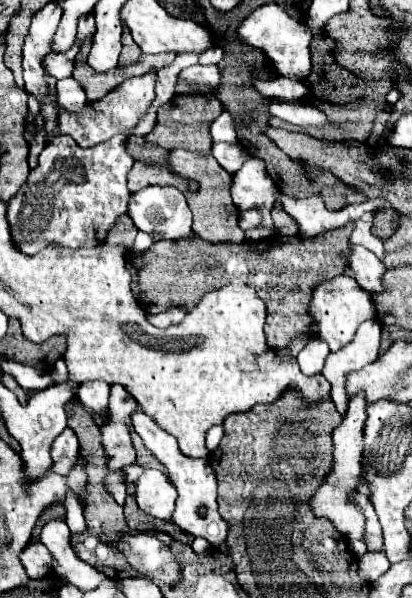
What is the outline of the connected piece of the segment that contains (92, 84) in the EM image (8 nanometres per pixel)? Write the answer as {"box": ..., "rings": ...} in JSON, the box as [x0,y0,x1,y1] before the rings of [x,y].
{"box":[74,44,126,102],"rings":[[[84,44],[84,48],[80,50],[78,58],[76,58],[76,70],[74,70],[74,78],[80,82],[80,86],[84,88],[86,96],[90,102],[104,98],[110,90],[114,90],[122,80],[126,80],[126,74],[120,70],[114,70],[114,74],[100,74],[96,70],[90,70],[90,66],[86,66],[86,58],[88,58],[88,46]]]}

